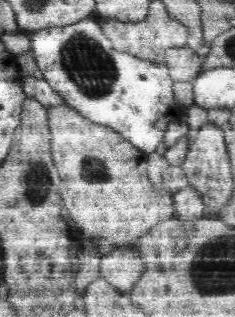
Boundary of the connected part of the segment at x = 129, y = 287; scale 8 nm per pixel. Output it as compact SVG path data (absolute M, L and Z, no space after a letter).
M134 245L115 247L103 254L100 267L100 277L103 277L119 296L129 299L147 272L145 256Z

